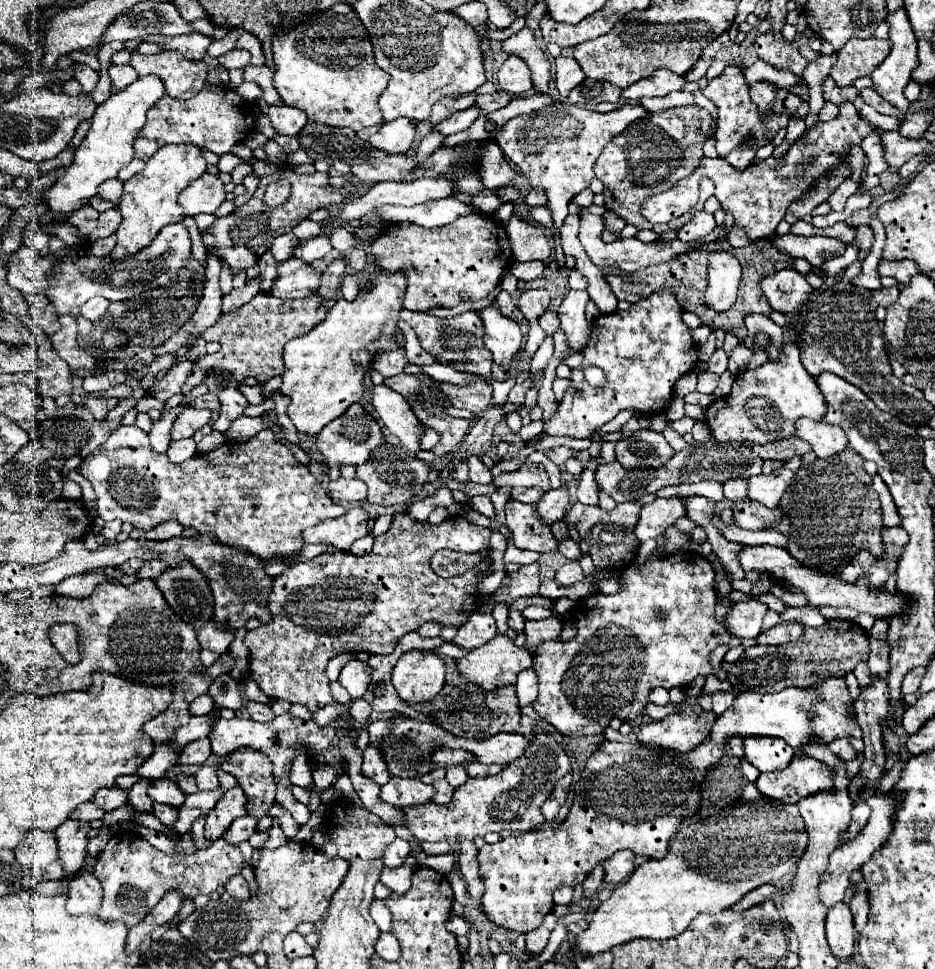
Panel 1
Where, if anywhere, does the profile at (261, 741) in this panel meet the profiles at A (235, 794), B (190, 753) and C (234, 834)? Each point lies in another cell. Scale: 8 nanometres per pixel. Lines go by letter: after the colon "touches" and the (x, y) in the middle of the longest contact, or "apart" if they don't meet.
A: apart
B: touches (210, 747)
C: apart

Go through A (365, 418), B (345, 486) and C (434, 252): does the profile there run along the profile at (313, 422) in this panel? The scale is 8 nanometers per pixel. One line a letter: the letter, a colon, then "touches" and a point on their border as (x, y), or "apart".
A: touches (336, 418)
B: apart
C: touches (405, 283)

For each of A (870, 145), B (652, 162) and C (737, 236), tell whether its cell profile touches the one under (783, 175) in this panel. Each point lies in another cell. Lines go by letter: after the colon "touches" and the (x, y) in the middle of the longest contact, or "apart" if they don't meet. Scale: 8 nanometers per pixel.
A: touches (866, 134)
B: touches (699, 163)
C: touches (744, 230)

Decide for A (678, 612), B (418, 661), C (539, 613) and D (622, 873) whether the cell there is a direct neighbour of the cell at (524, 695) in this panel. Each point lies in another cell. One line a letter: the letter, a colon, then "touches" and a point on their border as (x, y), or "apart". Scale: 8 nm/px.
A: touches (537, 684)
B: apart
C: apart
D: apart

